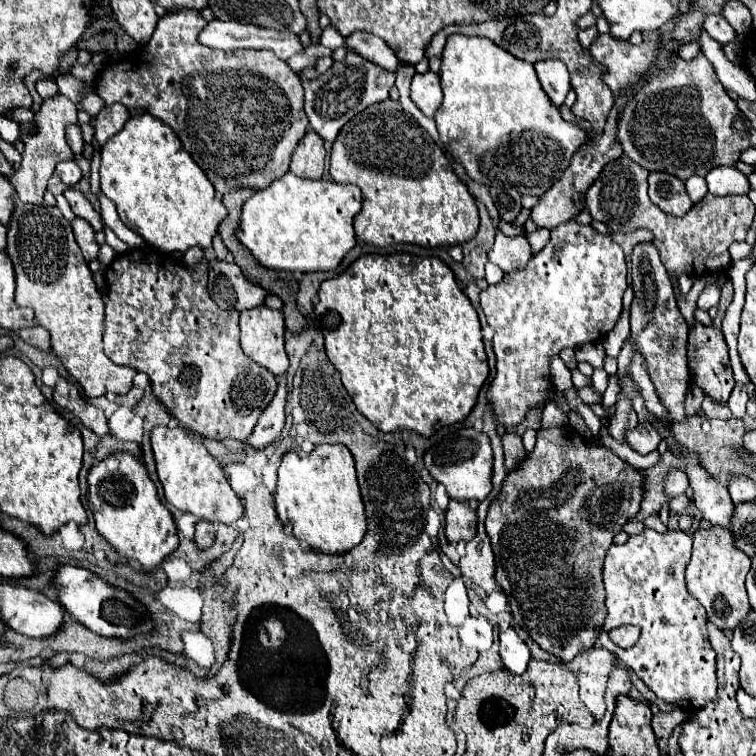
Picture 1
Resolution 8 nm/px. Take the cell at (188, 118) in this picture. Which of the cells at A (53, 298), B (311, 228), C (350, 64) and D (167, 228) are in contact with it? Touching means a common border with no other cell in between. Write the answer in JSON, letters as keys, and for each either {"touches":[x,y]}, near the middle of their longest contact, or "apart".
{"A":"apart","B":{"touches":[273,182]},"C":{"touches":[303,105]},"D":{"touches":[185,149]}}

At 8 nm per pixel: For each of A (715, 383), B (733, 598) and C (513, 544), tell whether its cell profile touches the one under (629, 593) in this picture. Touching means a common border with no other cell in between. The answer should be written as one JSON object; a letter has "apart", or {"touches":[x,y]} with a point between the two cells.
{"A":"apart","B":{"touches":[687,588]},"C":{"touches":[604,595]}}

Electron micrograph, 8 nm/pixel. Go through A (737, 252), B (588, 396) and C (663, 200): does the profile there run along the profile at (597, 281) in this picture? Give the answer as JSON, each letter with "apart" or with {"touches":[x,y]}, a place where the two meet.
{"A":"apart","B":"apart","C":"apart"}

